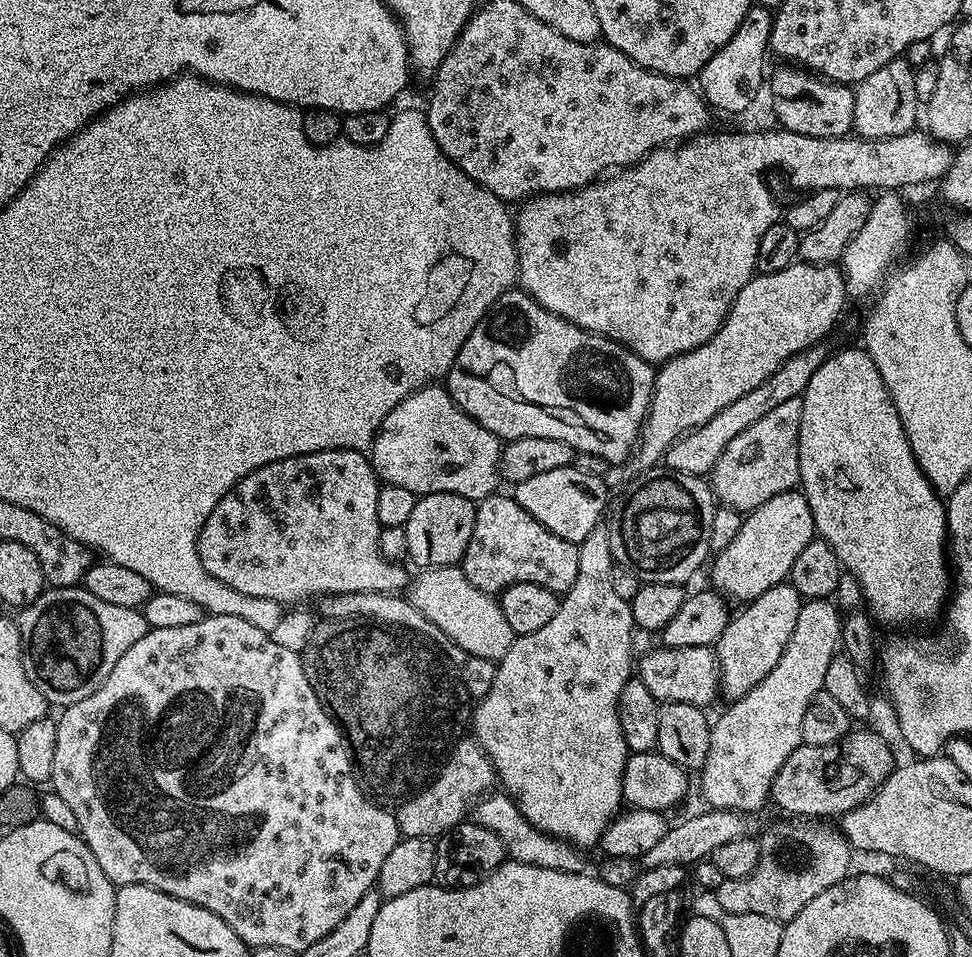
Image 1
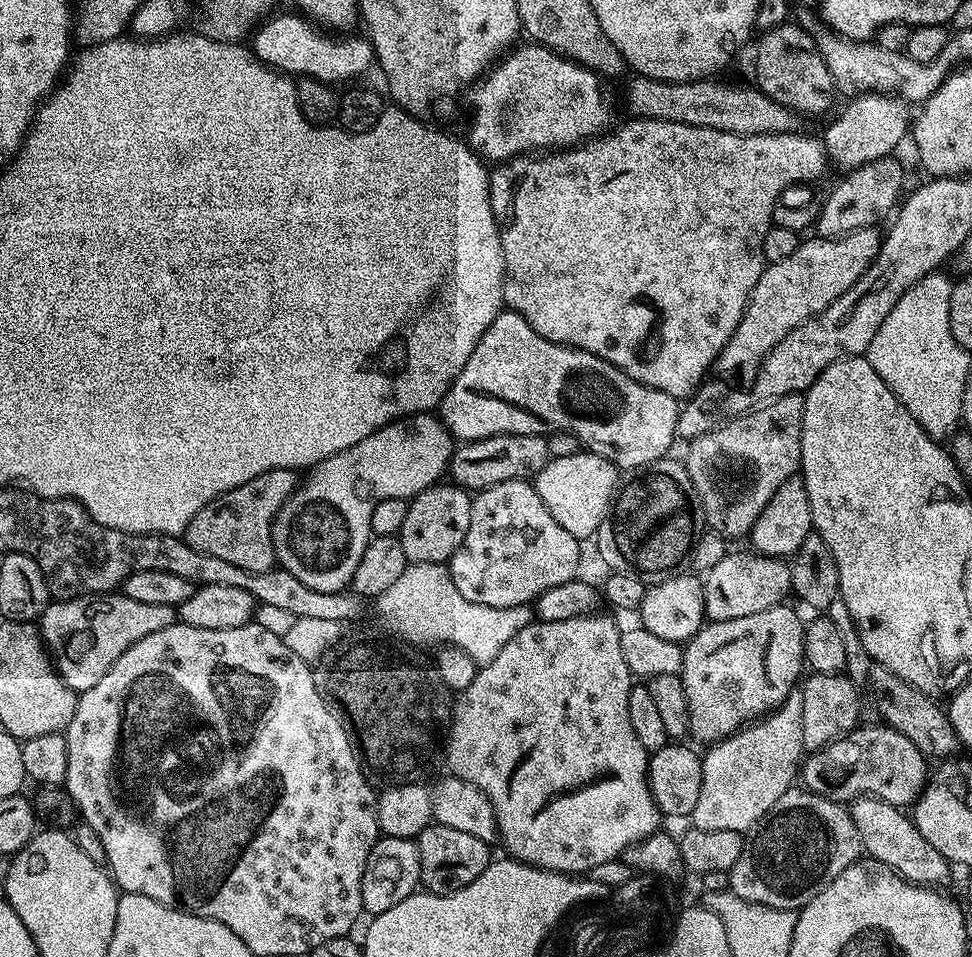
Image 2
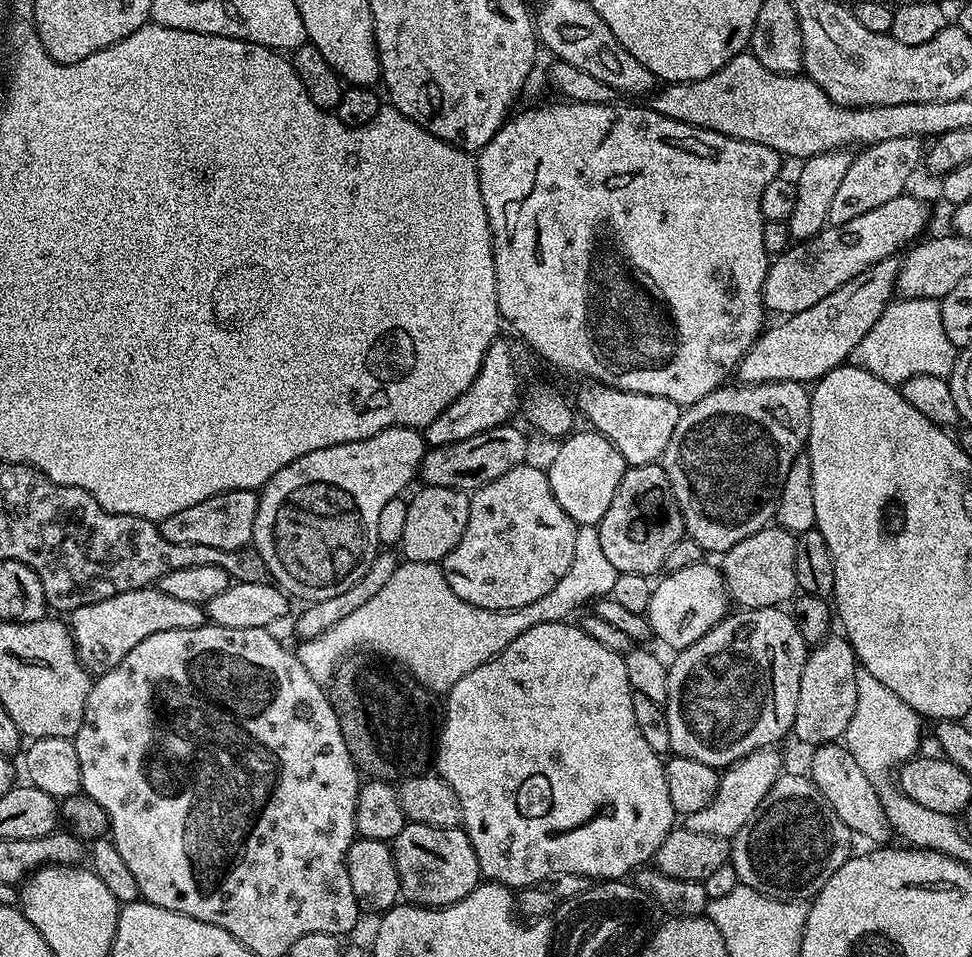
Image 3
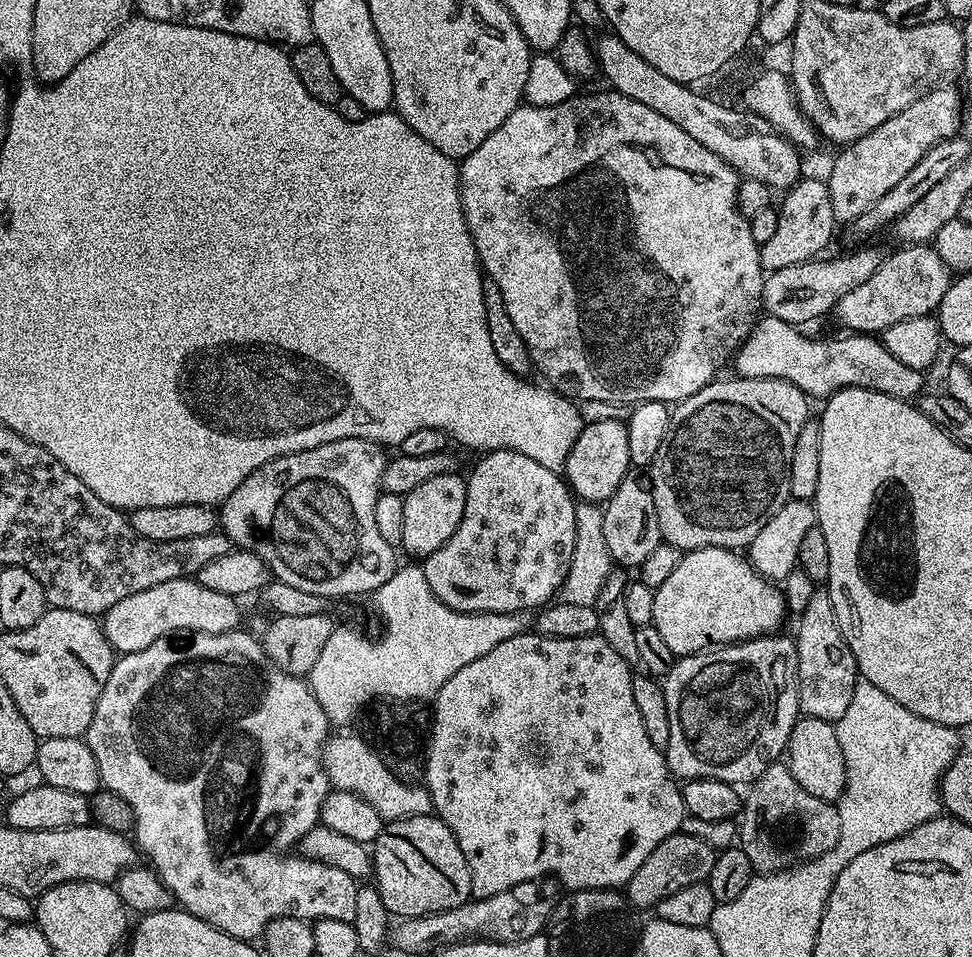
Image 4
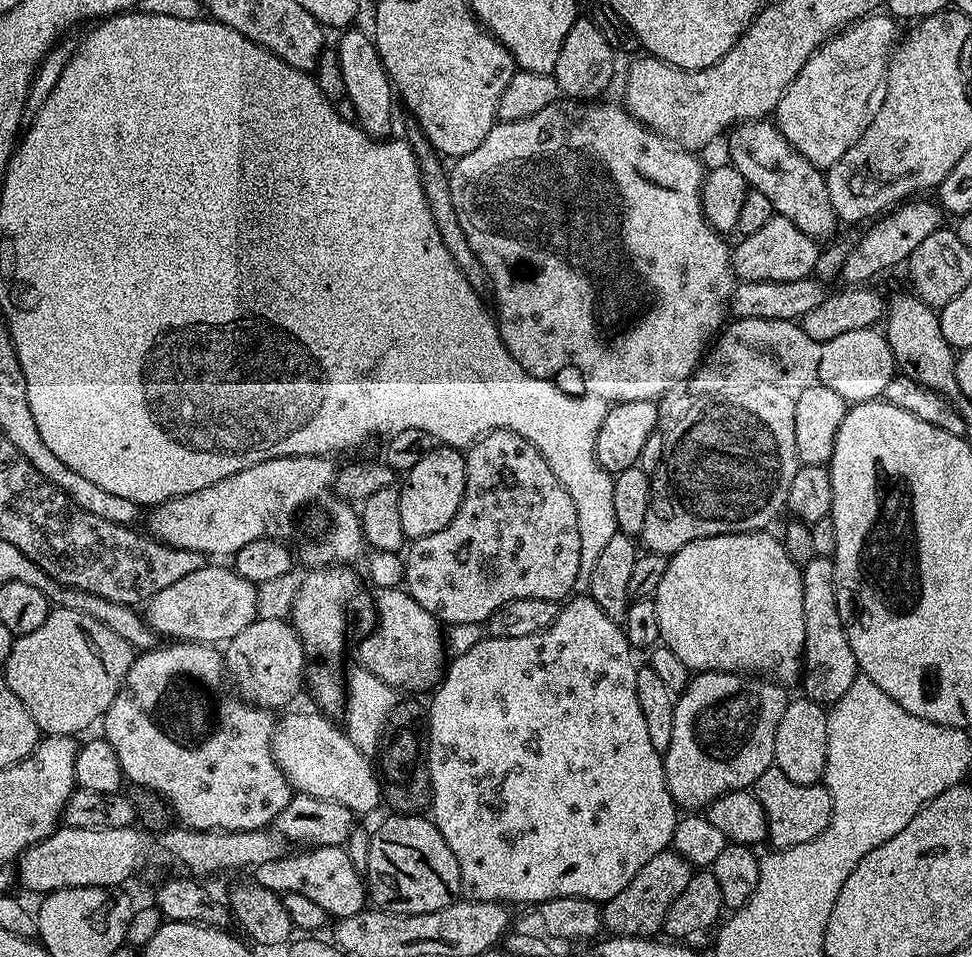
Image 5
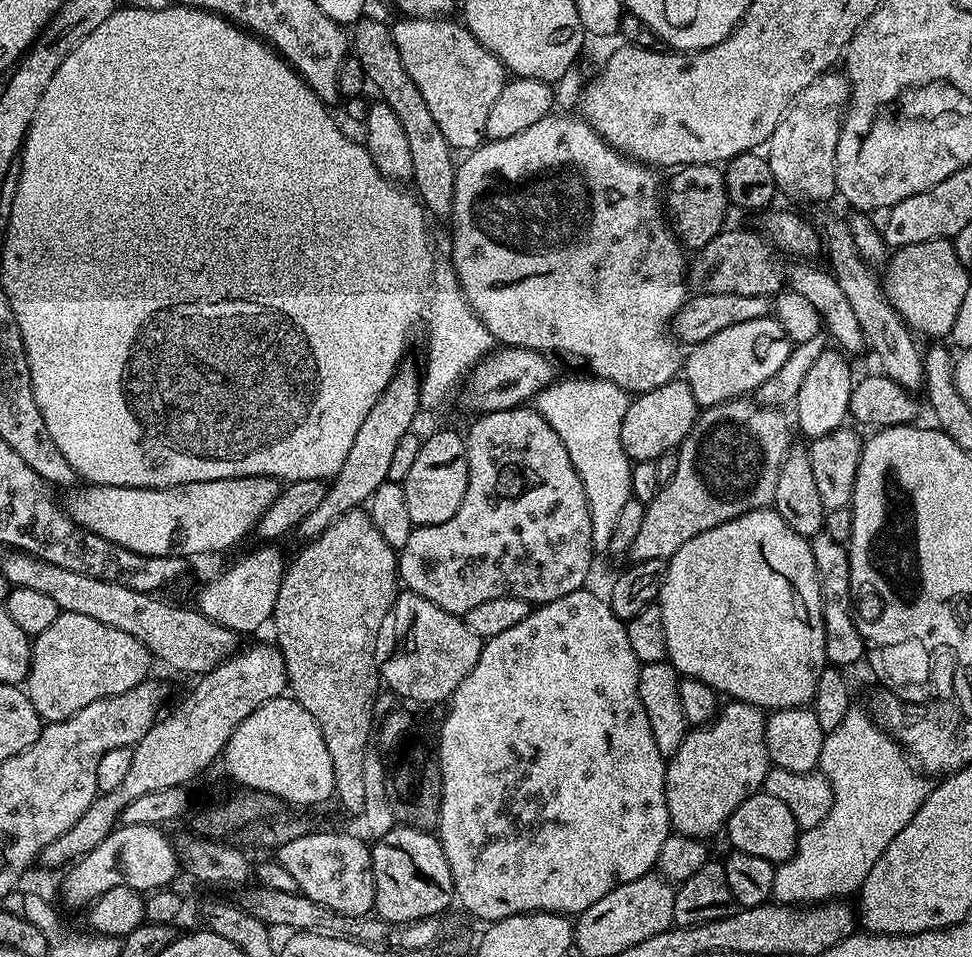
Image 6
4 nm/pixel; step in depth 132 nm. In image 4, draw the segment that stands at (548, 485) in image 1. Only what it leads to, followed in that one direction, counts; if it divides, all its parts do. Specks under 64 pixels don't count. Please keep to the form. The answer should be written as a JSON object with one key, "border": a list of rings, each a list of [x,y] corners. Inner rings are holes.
{"border":[[[596,420],[585,423],[578,434],[570,454],[562,469],[563,479],[581,501],[606,502],[612,497],[612,491],[624,476],[629,475],[630,442],[628,441],[628,425],[620,420]]]}

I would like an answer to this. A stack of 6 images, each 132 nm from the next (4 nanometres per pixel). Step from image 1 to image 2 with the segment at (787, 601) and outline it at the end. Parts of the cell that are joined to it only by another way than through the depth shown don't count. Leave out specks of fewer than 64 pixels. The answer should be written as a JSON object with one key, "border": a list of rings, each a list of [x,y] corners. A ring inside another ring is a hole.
{"border":[[[787,603],[775,604],[762,614],[746,614],[746,618],[730,618],[705,623],[704,627],[683,645],[684,666],[678,675],[686,690],[688,725],[691,735],[707,742],[719,742],[740,731],[749,722],[763,717],[769,710],[779,708],[794,690],[800,671],[805,671],[805,621]]]}

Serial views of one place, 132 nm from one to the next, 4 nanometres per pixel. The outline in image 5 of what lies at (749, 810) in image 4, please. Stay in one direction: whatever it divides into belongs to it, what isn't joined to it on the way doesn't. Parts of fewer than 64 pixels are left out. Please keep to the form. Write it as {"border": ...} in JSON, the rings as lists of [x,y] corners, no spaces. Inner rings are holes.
{"border":[[[775,766],[768,768],[757,778],[754,785],[754,795],[758,798],[758,802],[766,814],[767,843],[772,844],[771,847],[776,850],[799,846],[801,842],[810,842],[810,838],[818,838],[818,834],[822,834],[822,830],[826,830],[832,817],[832,793],[824,787],[823,783],[799,784],[798,782],[790,782],[790,778],[786,778],[786,774],[782,774],[782,770]]]}

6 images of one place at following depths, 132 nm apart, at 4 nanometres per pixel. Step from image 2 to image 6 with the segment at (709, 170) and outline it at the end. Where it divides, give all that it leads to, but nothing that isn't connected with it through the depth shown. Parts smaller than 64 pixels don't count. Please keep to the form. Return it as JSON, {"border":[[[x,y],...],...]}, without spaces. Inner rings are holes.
{"border":[[[549,114],[542,118],[542,122],[534,122],[534,126],[522,130],[522,134],[488,140],[479,148],[471,149],[464,161],[459,161],[450,217],[450,223],[456,227],[452,232],[450,263],[456,270],[456,277],[469,306],[475,310],[482,326],[486,326],[497,345],[525,348],[553,357],[573,356],[588,364],[593,377],[612,380],[629,394],[649,392],[677,379],[682,368],[682,348],[670,335],[670,325],[674,314],[686,299],[686,252],[666,219],[662,207],[662,180],[655,176],[657,173],[649,165],[626,157],[610,147],[579,115],[556,115]]]}

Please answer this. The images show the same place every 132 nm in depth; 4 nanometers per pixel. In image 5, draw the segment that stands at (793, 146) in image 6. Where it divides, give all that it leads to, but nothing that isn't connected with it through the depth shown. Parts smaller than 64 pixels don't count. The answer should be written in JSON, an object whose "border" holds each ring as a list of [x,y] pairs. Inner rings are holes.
{"border":[[[873,14],[856,23],[848,25],[842,32],[831,36],[817,52],[802,66],[798,78],[782,94],[774,113],[774,123],[780,133],[802,154],[802,158],[810,161],[815,168],[827,170],[858,142],[858,138],[874,122],[878,110],[882,110],[882,102],[888,93],[888,69],[890,53],[897,43],[897,21],[891,15]]]}

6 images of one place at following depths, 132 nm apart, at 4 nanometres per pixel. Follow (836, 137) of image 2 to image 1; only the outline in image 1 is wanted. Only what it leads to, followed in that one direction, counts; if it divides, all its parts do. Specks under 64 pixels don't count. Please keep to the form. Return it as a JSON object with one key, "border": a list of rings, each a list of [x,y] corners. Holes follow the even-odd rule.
{"border":[[[897,58],[886,62],[882,70],[874,70],[870,78],[855,85],[854,122],[855,135],[863,140],[885,140],[898,138],[902,134],[913,131],[916,124],[916,107],[918,101],[914,94],[914,78],[916,73],[907,59]]]}

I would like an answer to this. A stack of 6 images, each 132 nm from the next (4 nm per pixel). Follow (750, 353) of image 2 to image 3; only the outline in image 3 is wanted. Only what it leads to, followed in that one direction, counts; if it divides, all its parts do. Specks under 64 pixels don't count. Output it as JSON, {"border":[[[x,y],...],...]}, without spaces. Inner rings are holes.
{"border":[[[901,194],[890,198],[890,202],[882,202],[882,206],[874,206],[874,210],[866,210],[866,214],[858,214],[858,218],[850,218],[850,222],[825,226],[817,236],[793,243],[781,256],[775,257],[769,263],[768,273],[764,279],[765,309],[769,313],[781,312],[779,315],[784,318],[802,310],[810,310],[814,302],[822,302],[826,294],[834,294],[838,286],[850,282],[850,278],[858,278],[862,270],[886,258],[896,256],[899,248],[907,249],[913,242],[919,241],[925,235],[924,227],[928,224],[928,204],[916,196],[908,195]]]}

